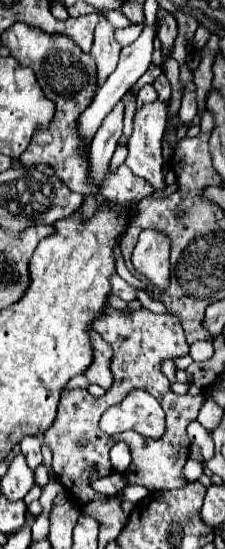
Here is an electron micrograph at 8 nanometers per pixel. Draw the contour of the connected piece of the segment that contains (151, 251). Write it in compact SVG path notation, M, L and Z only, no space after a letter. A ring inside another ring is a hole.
M142 231L132 253L134 267L160 291L166 289L170 277L170 241L158 231Z

